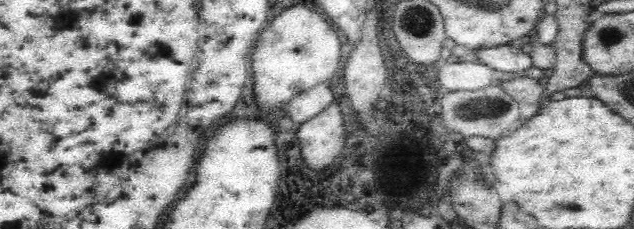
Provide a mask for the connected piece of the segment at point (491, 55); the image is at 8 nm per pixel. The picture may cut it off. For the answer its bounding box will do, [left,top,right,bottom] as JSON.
[474,45,532,72]

